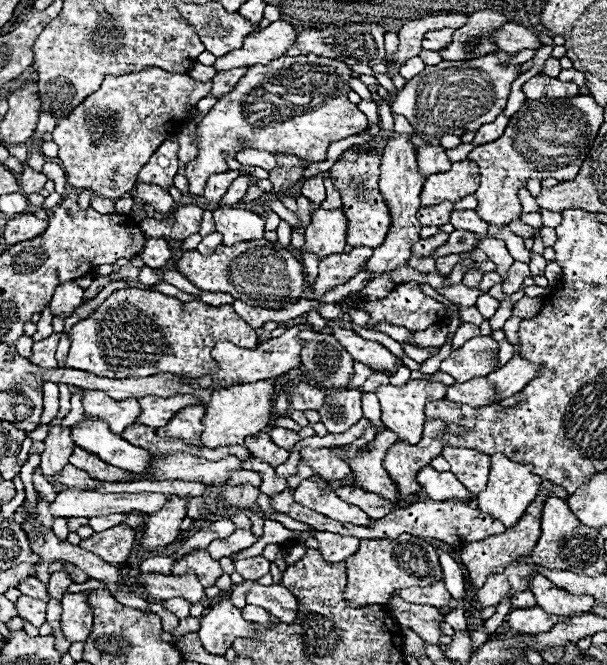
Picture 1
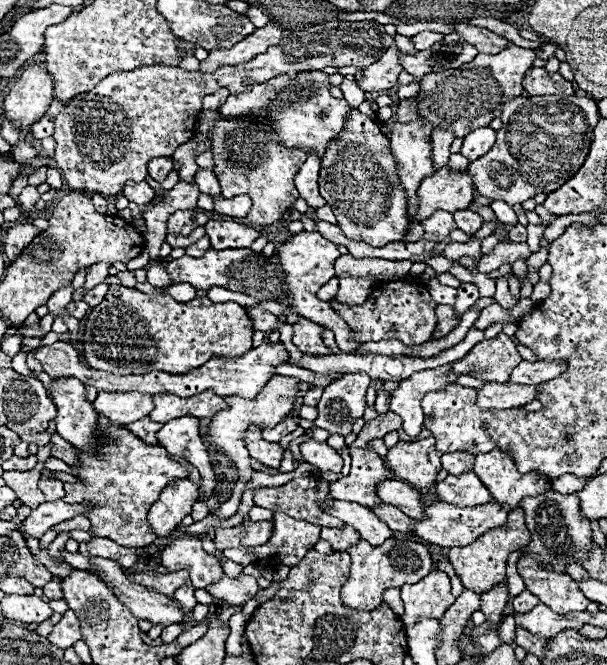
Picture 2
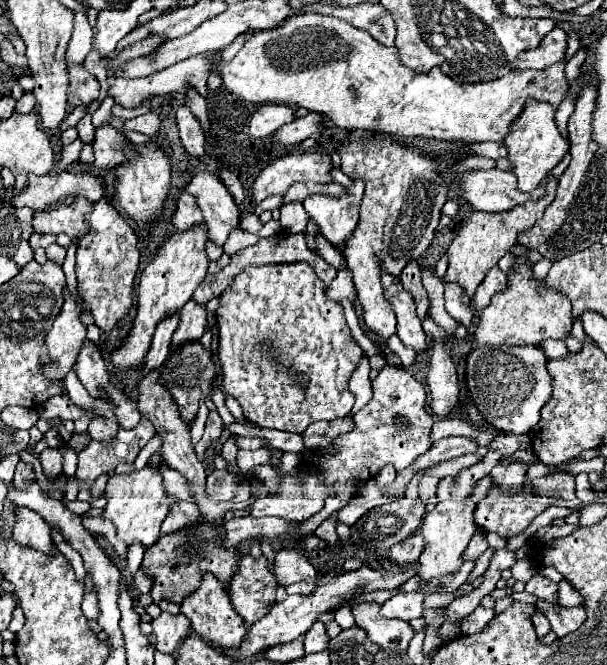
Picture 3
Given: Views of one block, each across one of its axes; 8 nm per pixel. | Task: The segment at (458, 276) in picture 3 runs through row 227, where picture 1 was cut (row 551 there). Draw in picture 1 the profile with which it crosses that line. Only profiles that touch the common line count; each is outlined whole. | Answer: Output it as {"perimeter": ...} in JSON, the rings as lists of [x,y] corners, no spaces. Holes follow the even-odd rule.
{"perimeter":[[[540,490],[536,502],[532,502],[528,506],[528,512],[520,518],[520,522],[514,528],[508,528],[504,534],[488,536],[488,538],[484,538],[480,542],[466,544],[460,550],[460,560],[466,566],[466,570],[470,574],[470,582],[472,582],[474,588],[480,588],[490,574],[500,574],[500,572],[504,572],[504,568],[508,564],[518,562],[520,558],[528,558],[530,556],[530,552],[534,550],[534,546],[536,546],[536,542],[540,538],[540,512],[542,512],[542,504],[544,504],[544,500],[548,496],[552,496],[550,490]]]}

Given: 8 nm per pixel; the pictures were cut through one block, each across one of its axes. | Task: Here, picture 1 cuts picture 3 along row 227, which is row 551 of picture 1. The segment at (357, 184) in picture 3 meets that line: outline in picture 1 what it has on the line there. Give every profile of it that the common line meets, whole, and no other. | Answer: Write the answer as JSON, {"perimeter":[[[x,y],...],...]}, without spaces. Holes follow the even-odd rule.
{"perimeter":[[[318,532],[318,550],[326,562],[346,562],[358,548],[360,540],[354,536],[336,536],[332,532]]]}

